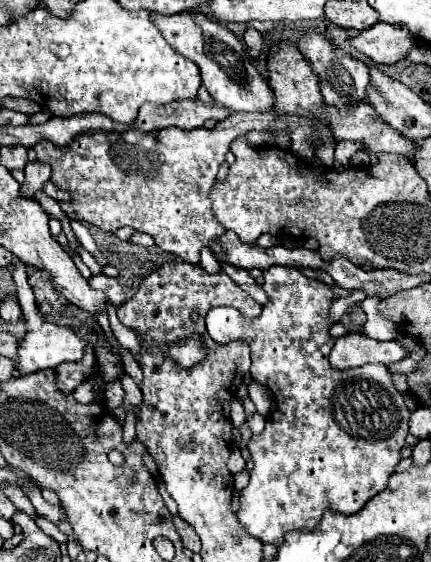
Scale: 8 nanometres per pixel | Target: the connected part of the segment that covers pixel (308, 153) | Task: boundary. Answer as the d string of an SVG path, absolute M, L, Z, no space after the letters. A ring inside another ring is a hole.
M272 111L234 113L216 125L214 129L198 127L190 131L166 127L154 133L140 133L130 127L124 133L84 133L68 147L42 141L34 149L38 161L52 167L50 181L72 195L70 207L80 221L110 233L130 225L136 231L152 235L160 249L196 265L200 249L226 231L210 209L208 191L236 137L252 129L286 129L292 133L290 151L300 159L314 157L310 143L314 121L308 117L276 117Z

